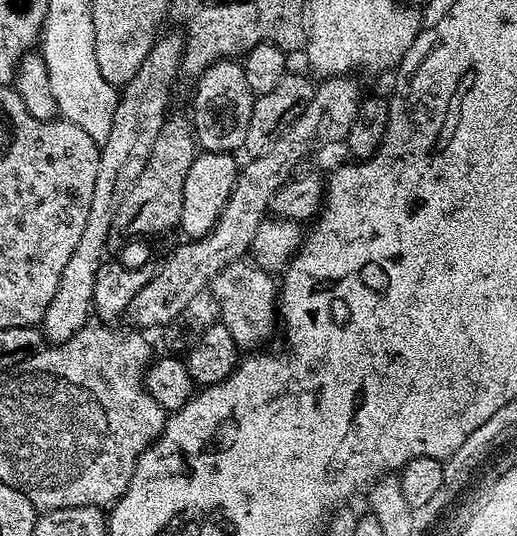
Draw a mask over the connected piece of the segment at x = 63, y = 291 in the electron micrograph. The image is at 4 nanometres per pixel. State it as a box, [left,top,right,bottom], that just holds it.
[42,31,184,345]

